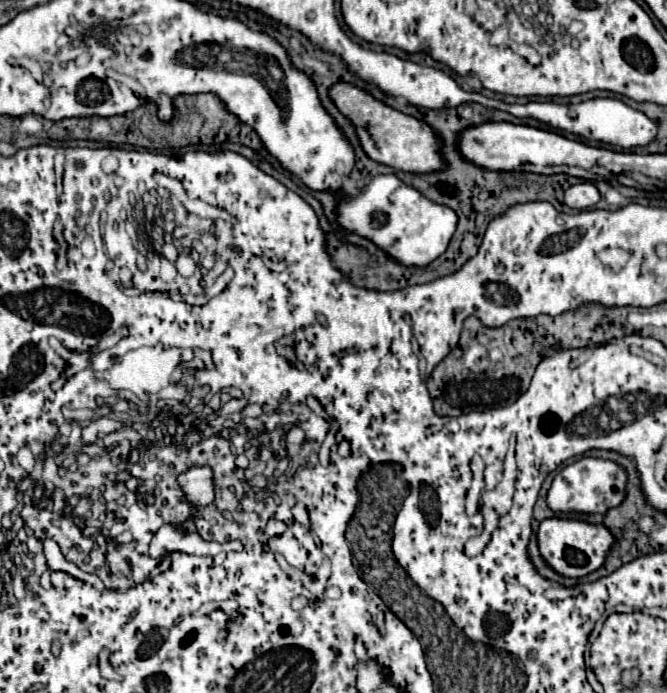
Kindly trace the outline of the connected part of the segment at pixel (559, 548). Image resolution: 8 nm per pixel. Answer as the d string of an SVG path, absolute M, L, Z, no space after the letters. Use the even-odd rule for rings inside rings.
M547 518L539 526L539 550L541 556L547 560L547 564L569 578L581 578L597 568L603 566L611 546L615 544L615 536L605 524L589 524L583 520L571 520L571 518Z

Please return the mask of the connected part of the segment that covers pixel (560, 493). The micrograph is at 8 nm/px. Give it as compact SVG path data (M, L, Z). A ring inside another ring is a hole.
M581 458L555 476L547 492L547 504L555 512L607 512L625 500L625 486L627 472L621 464L605 458Z

